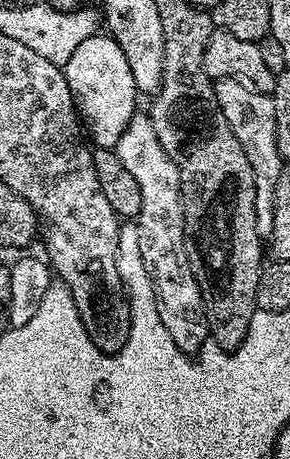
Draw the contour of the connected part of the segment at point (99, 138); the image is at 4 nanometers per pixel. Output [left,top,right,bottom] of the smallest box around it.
[64,35,140,149]

